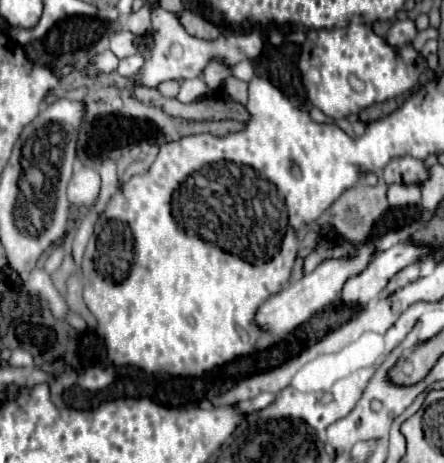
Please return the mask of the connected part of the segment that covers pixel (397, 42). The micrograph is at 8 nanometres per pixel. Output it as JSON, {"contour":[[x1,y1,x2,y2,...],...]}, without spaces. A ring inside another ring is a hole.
{"contour":[[411,19,397,21,397,23,389,29,385,41,387,41,387,45,391,45,391,47,401,47,401,45,411,43,413,37,415,37,415,33,417,33,415,21,411,21]]}

